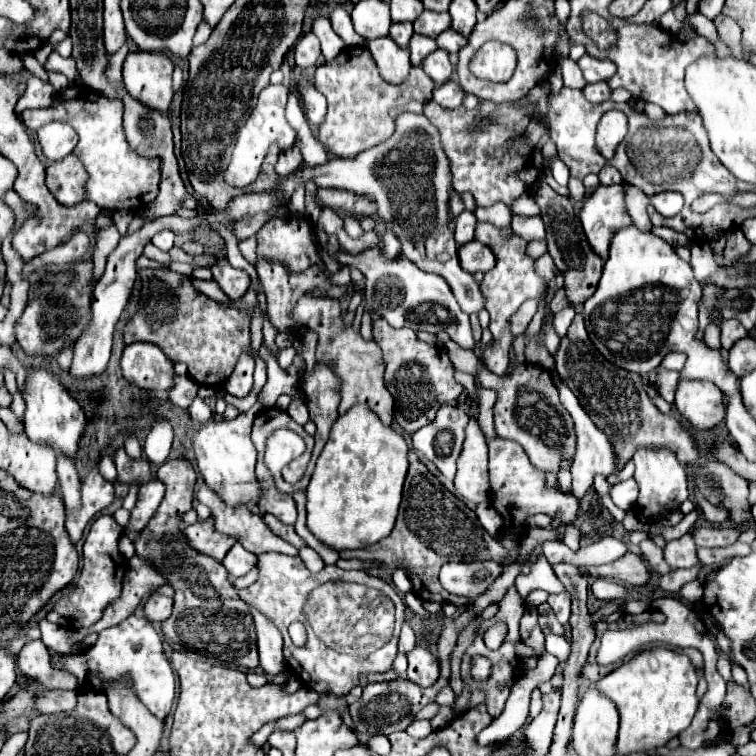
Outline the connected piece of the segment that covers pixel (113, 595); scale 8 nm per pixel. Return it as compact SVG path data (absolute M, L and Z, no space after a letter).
M100 515L92 527L90 533L84 541L83 562L80 577L76 581L74 587L70 587L70 593L66 597L62 597L52 611L46 615L48 621L74 631L74 629L82 629L82 627L90 627L94 625L100 617L102 611L120 597L122 593L122 579L126 573L126 559L120 555L118 551L118 539L124 533L124 529L114 521L112 515Z

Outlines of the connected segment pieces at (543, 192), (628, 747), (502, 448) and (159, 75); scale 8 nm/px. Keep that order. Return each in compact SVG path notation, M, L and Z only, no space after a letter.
M536 183L532 187L532 195L534 201L540 205L540 211L544 213L544 225L546 225L546 241L548 241L548 253L554 259L556 267L560 267L560 271L564 271L564 289L566 289L566 297L572 305L582 305L588 297L592 297L592 293L596 291L600 273L602 273L602 259L590 249L580 219L574 213L572 201L568 197L558 195L548 183Z
M666 647L644 651L600 679L596 689L606 695L620 713L618 753L628 755L636 751L656 751L672 737L678 737L692 723L698 709L696 685L696 669L690 659Z
M494 439L494 441L488 443L488 447L490 447L490 487L492 487L492 495L494 495L496 503L510 503L506 507L506 511L508 511L506 517L508 517L510 529L514 533L520 533L522 527L524 527L524 519L528 515L534 515L534 513L544 513L552 521L556 517L560 517L562 525L576 519L576 513L580 509L580 501L572 499L568 495L562 495L560 491L546 489L544 487L544 473L530 463L526 451L518 443Z
M136 51L126 55L124 83L136 101L166 113L174 95L172 71L174 63L166 55Z

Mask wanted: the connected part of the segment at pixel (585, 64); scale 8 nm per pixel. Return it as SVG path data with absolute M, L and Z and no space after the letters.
M584 55L578 59L578 65L584 73L584 79L588 83L598 83L598 81L606 81L616 73L616 65L610 59L594 59L592 55Z

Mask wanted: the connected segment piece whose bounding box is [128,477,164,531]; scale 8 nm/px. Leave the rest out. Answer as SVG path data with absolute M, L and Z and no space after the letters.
M152 477L150 481L146 481L138 491L136 507L130 511L128 529L130 531L142 531L142 527L146 527L150 517L156 513L162 497L164 497L164 485L160 483L160 479Z

